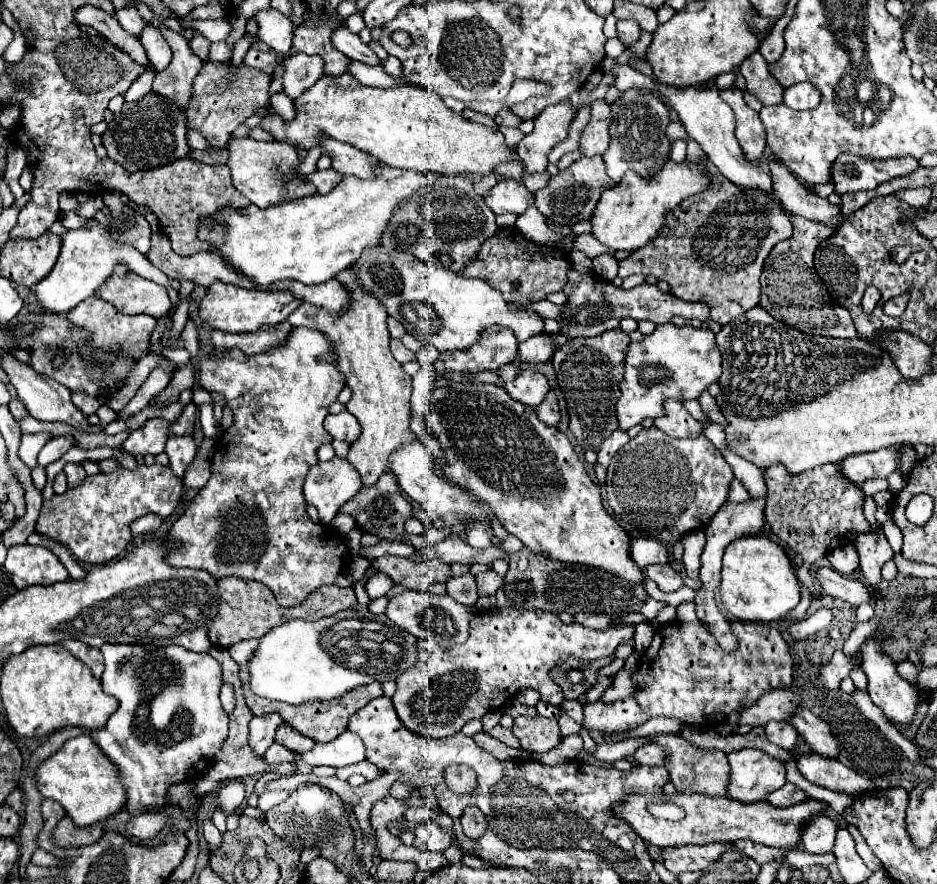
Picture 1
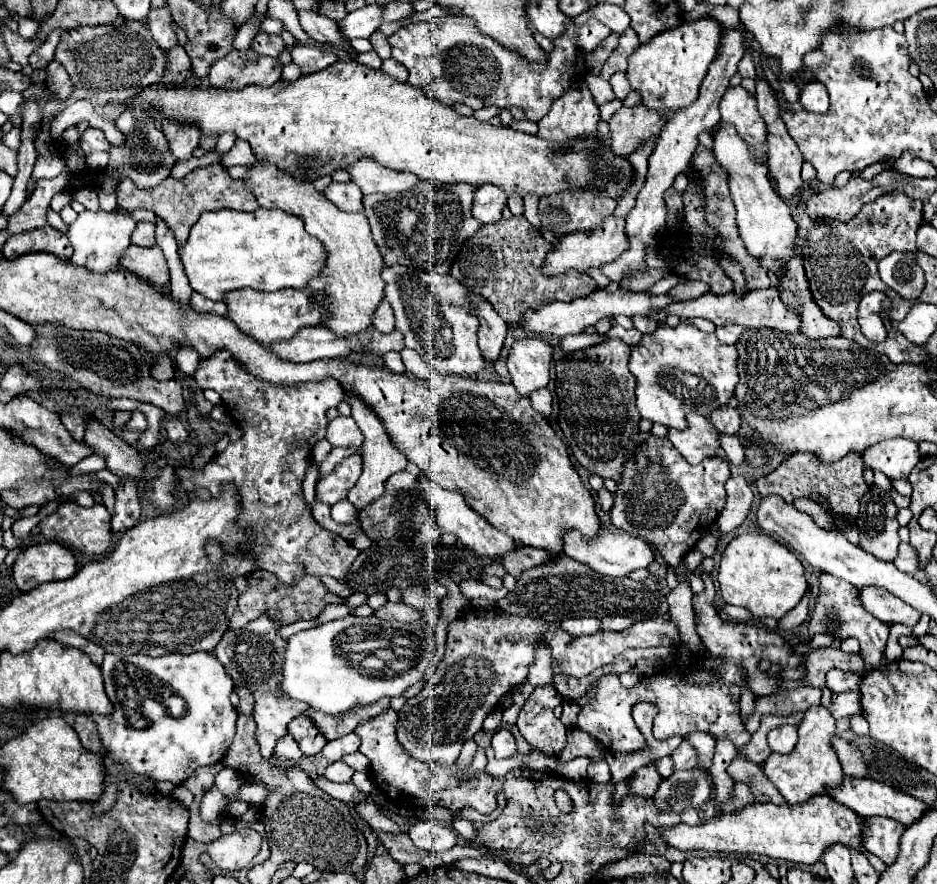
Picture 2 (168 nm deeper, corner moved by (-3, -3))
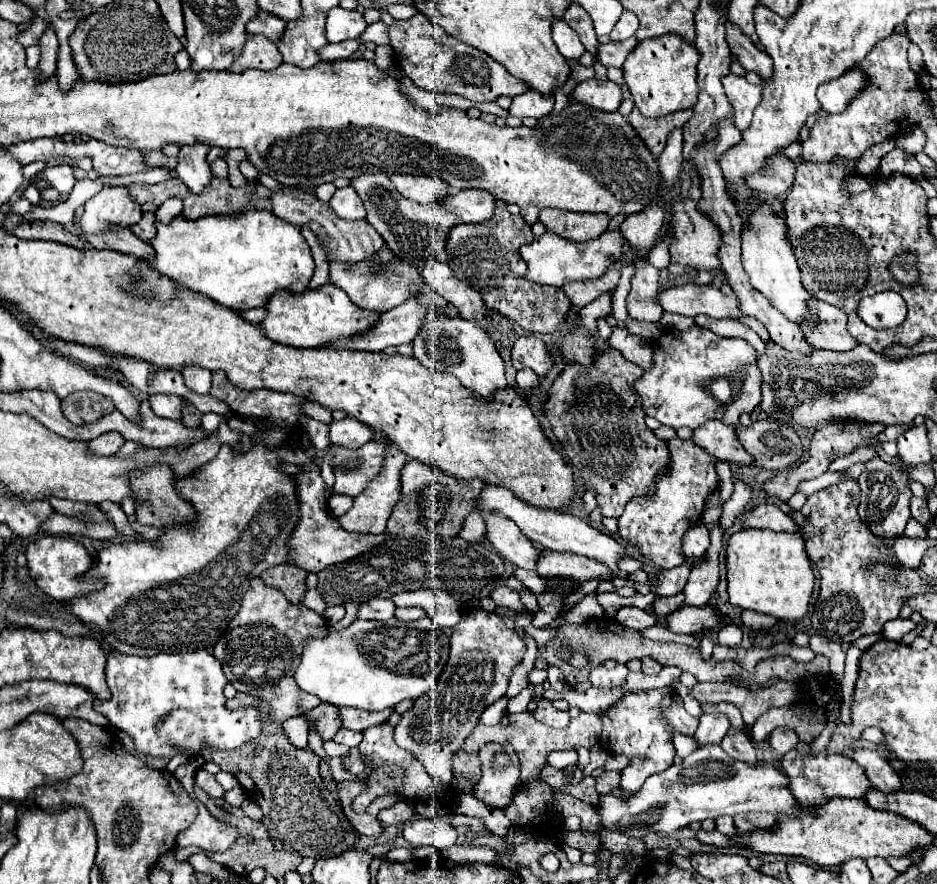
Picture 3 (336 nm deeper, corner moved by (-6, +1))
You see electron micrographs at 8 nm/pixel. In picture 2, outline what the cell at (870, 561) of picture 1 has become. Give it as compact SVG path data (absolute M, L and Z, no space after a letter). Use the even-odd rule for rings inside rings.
M870 486L870 492L862 498L862 516L854 522L860 530L860 548L882 562L892 562L898 556L896 510L884 490Z

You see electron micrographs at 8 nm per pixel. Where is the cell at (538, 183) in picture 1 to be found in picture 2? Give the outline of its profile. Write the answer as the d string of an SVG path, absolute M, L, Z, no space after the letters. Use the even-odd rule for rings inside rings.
M526 194L524 196L524 218L534 224L536 228L540 228L540 218L538 218L538 196L536 194Z

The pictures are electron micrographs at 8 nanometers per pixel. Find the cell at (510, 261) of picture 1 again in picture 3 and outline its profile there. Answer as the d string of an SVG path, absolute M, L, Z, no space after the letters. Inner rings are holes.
M495 208L493 216L481 224L457 224L447 236L447 260L455 276L469 282L483 294L487 308L501 312L509 320L533 334L551 334L567 316L569 304L555 304L559 288L539 286L525 278L525 262L517 254L519 246L531 242L531 226L517 214L509 214L503 208Z

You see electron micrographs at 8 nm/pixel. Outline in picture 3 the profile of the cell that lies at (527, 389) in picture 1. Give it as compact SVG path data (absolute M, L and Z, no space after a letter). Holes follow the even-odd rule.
M537 336L517 338L517 342L511 350L511 356L513 356L513 366L517 370L531 368L535 374L543 376L551 368L551 358L545 348L545 342Z

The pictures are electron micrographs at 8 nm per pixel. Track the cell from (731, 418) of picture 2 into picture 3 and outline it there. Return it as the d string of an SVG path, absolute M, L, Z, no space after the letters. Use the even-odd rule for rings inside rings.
M757 420L749 428L737 426L741 444L753 454L753 466L765 470L785 470L799 464L803 458L801 440L795 428L781 420Z

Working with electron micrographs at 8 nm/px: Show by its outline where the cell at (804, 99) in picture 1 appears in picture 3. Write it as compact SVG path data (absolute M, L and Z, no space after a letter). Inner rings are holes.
M847 70L837 80L821 84L817 98L825 112L839 114L867 88L867 84L869 82L865 82L865 74L861 70Z

